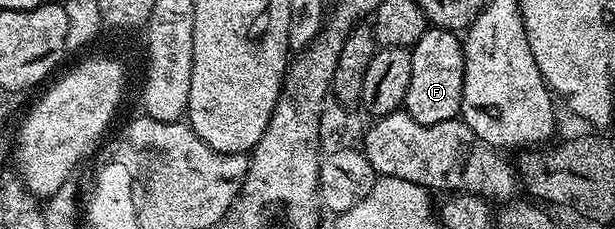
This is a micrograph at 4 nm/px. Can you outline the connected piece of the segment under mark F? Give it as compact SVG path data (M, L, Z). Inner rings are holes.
M426 28L411 49L411 84L407 88L403 110L425 125L439 124L443 120L458 117L465 75L465 47L462 39L452 30Z

